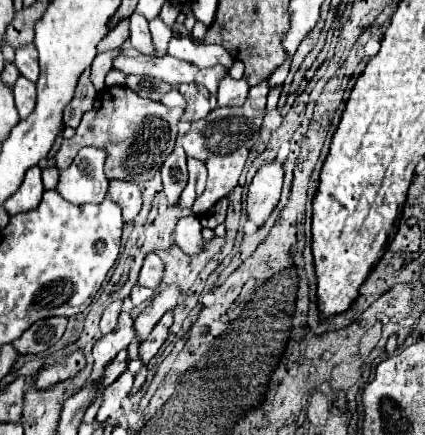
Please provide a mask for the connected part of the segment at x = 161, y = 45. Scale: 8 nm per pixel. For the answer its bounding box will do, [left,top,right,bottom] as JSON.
[149,18,171,56]

